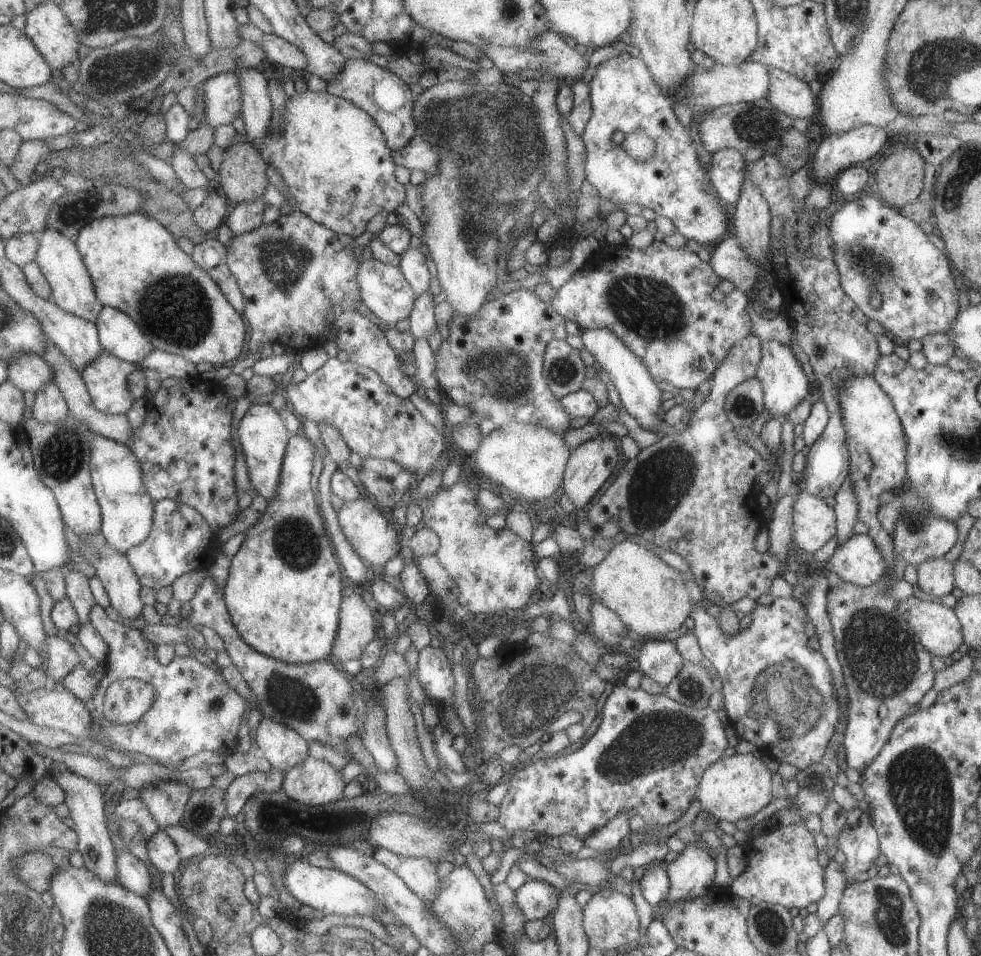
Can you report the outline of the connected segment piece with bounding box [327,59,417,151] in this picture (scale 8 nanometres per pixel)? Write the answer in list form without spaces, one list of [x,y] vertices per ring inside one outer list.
[[[347,59],[343,70],[327,82],[327,90],[366,110],[377,121],[381,130],[384,130],[385,138],[393,151],[407,148],[417,135],[413,90],[389,69],[383,69],[367,59]]]

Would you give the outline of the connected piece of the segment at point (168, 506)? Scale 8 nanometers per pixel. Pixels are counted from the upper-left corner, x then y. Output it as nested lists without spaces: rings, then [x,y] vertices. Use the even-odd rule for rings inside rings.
[[[165,499],[155,502],[153,528],[148,540],[129,549],[126,555],[137,571],[142,586],[158,591],[172,585],[182,574],[212,567],[219,550],[220,544],[214,530],[196,508]]]

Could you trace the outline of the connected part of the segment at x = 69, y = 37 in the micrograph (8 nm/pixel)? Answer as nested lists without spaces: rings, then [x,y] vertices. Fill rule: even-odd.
[[[44,2],[25,14],[24,32],[32,38],[54,71],[79,58],[80,35],[57,3]]]

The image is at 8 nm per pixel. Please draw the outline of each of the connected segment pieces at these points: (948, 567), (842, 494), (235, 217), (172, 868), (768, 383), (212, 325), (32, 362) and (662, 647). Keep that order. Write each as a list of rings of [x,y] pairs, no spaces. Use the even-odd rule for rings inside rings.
[[[941,557],[927,559],[916,566],[916,584],[919,590],[941,598],[954,587],[953,565]]]
[[[847,478],[841,483],[841,486],[834,494],[835,505],[832,508],[836,518],[836,542],[837,545],[844,543],[853,532],[851,527],[858,520],[857,501],[853,494],[851,480]]]
[[[244,202],[232,210],[225,224],[234,235],[244,235],[258,229],[264,223],[265,202]]]
[[[165,830],[157,831],[147,839],[147,851],[151,862],[161,872],[177,872],[181,864],[185,864],[177,843]]]
[[[775,339],[760,343],[760,361],[754,374],[761,383],[764,398],[764,408],[769,415],[782,421],[782,416],[797,406],[810,389],[807,378],[801,369],[794,352]]]
[[[137,212],[128,215],[121,215],[120,217],[101,217],[92,219],[92,221],[80,230],[80,234],[76,243],[78,244],[81,254],[84,255],[85,264],[88,266],[89,272],[92,274],[93,282],[96,283],[96,293],[106,307],[115,307],[135,319],[135,322],[141,326],[146,332],[149,340],[154,344],[155,349],[164,350],[173,354],[183,355],[186,359],[197,364],[197,362],[207,361],[211,364],[229,364],[235,358],[239,358],[239,354],[243,352],[243,344],[245,338],[249,337],[249,326],[247,320],[234,306],[229,302],[221,287],[209,277],[209,273],[205,272],[190,254],[185,254],[179,244],[177,244],[177,237],[158,220],[149,218],[147,215]]]
[[[24,352],[8,365],[10,381],[14,382],[23,392],[37,394],[54,381],[52,366],[41,356],[32,352]]]
[[[662,638],[646,639],[636,646],[635,655],[642,675],[658,682],[663,688],[683,664],[674,642]]]

